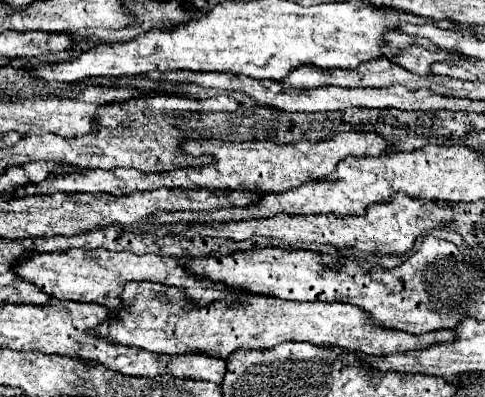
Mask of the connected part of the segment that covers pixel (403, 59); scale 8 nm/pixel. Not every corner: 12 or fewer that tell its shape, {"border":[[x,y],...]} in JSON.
{"border":[[387,33],[383,51],[397,51],[395,63],[415,75],[431,75],[439,61],[459,61],[457,53],[425,49],[417,39]]}

